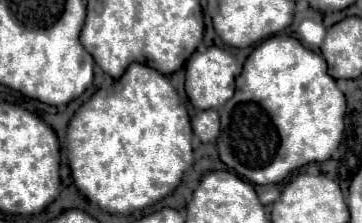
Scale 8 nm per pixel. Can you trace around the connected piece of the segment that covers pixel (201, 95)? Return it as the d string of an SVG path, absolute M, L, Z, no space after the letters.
M211 46L205 52L195 52L187 66L187 78L185 78L185 92L191 100L191 104L197 110L209 110L209 108L221 108L235 92L235 78L241 74L241 68L233 54L229 54L223 48Z

